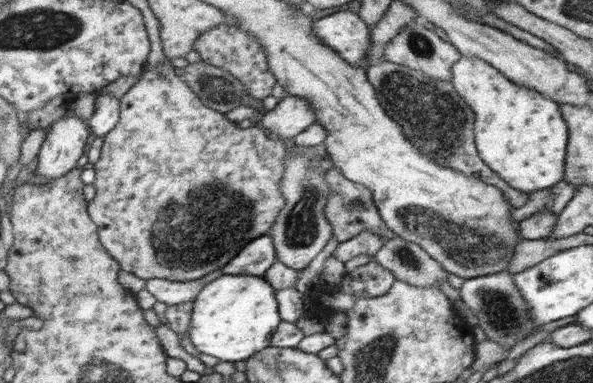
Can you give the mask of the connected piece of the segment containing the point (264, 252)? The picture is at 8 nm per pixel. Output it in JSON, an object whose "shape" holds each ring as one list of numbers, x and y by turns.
{"shape":[[270,234,252,240,234,259,220,269,222,274,255,275,263,277,264,274,277,262,278,254,274,240]]}

